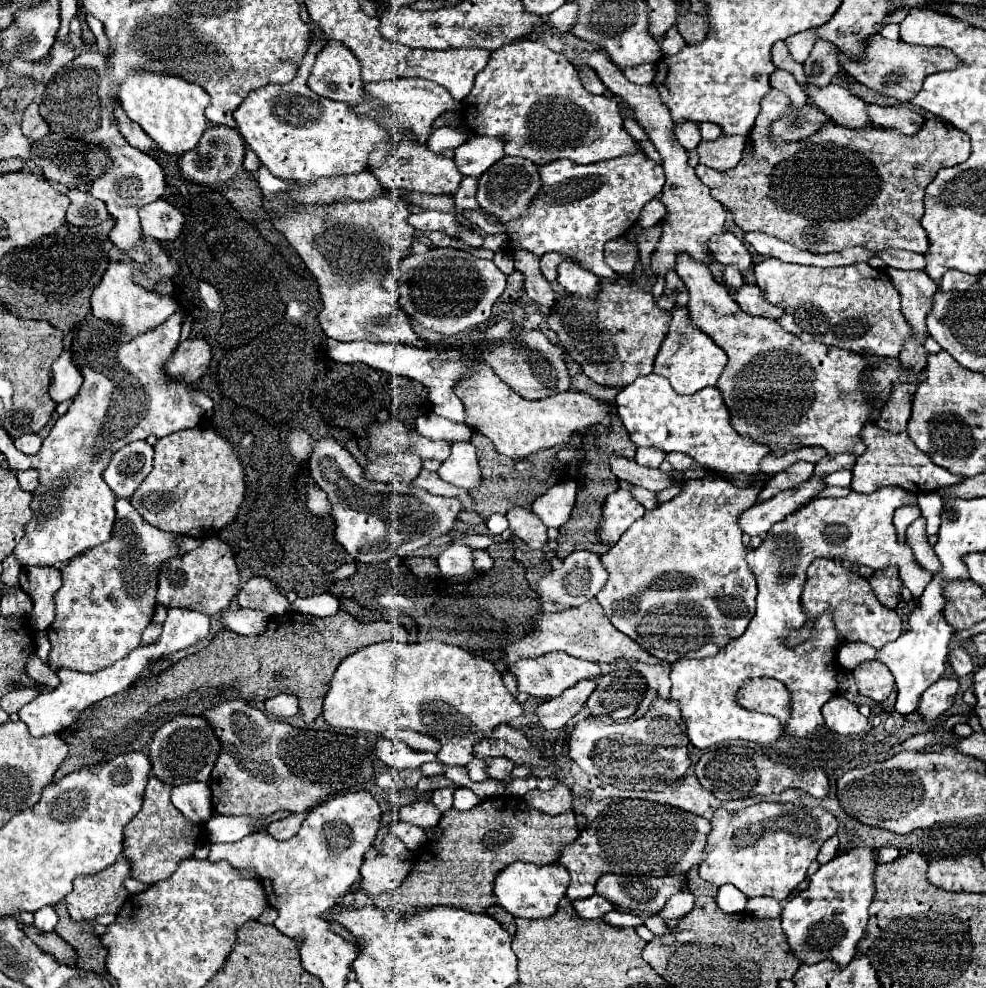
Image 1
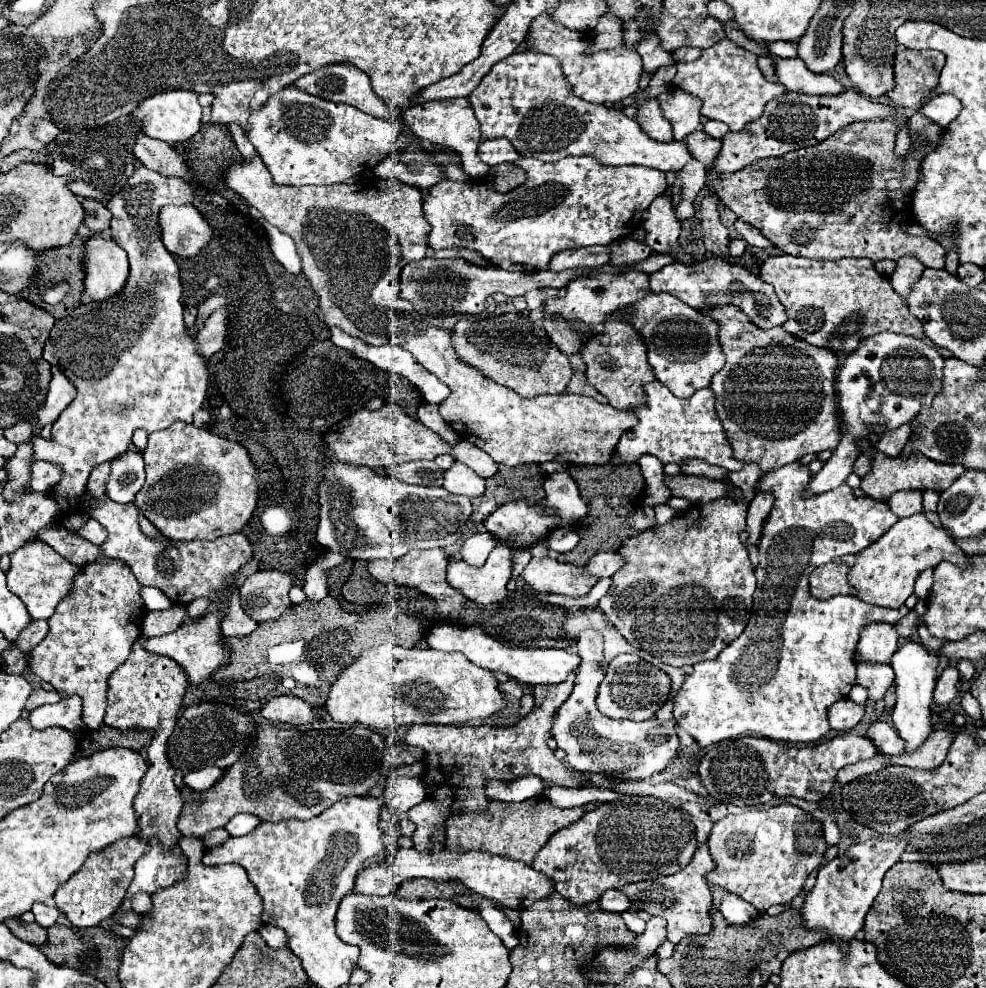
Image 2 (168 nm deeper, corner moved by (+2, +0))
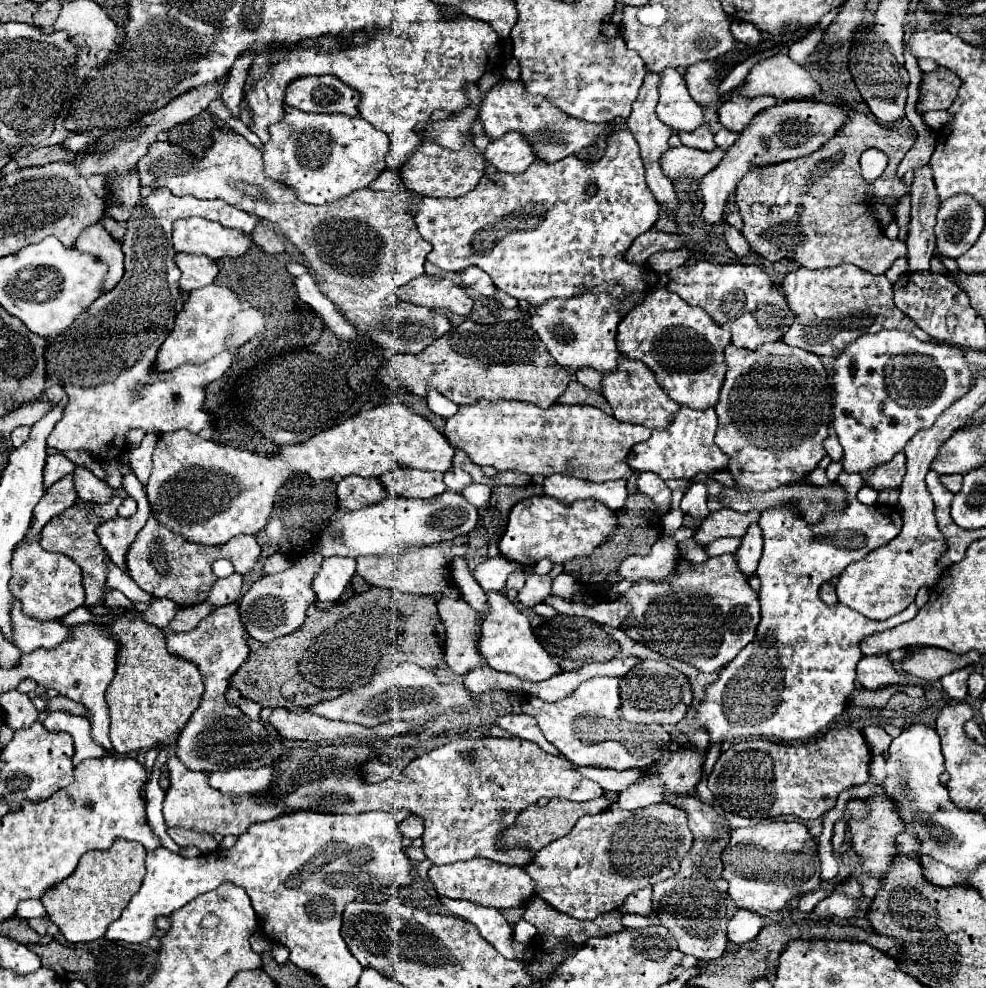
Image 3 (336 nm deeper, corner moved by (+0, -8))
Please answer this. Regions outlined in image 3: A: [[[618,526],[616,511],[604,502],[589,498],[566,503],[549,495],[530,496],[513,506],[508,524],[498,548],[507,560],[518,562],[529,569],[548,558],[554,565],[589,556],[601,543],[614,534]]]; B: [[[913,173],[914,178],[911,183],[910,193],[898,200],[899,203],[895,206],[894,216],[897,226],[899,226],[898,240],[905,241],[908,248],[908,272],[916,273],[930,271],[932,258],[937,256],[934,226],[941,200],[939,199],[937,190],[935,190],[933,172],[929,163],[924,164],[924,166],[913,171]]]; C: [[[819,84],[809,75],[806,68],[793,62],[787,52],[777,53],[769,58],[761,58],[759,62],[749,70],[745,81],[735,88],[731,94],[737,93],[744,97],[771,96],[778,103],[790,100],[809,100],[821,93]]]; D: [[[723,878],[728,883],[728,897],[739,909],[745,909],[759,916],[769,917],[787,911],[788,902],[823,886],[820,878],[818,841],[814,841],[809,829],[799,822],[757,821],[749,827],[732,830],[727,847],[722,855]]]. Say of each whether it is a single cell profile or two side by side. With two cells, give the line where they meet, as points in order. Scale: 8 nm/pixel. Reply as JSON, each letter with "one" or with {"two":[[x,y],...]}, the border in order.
{"A":"one","B":{"two":[[910,193],[910,222],[905,241]]},"C":"one","D":"one"}

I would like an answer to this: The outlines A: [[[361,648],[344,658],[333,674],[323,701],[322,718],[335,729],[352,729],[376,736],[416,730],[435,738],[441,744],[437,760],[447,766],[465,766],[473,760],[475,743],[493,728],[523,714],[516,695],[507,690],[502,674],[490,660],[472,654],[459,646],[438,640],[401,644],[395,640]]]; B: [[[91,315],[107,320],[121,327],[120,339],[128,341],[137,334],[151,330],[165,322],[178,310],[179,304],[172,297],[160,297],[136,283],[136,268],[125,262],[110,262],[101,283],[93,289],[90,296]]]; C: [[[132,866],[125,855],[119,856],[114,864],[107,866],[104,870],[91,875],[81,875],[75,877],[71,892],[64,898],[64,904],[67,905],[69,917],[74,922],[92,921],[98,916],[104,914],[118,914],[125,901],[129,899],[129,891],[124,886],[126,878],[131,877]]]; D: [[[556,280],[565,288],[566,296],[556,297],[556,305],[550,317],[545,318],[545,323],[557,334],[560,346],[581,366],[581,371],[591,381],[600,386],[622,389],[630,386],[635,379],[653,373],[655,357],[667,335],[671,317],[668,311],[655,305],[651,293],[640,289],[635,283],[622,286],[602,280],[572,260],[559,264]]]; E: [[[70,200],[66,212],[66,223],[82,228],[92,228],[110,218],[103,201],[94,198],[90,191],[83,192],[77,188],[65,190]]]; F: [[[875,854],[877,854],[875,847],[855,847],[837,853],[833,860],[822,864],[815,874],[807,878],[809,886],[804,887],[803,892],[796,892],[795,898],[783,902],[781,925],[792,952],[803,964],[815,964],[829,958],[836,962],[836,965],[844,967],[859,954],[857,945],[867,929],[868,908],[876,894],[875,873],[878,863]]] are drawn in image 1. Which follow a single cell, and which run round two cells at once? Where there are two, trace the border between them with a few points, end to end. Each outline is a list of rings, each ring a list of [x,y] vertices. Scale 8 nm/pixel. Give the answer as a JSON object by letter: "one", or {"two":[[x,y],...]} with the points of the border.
{"A":"one","B":"one","C":"one","D":{"two":[[603,280],[597,296],[592,299],[578,297],[570,292],[566,293]]},"E":"one","F":"one"}

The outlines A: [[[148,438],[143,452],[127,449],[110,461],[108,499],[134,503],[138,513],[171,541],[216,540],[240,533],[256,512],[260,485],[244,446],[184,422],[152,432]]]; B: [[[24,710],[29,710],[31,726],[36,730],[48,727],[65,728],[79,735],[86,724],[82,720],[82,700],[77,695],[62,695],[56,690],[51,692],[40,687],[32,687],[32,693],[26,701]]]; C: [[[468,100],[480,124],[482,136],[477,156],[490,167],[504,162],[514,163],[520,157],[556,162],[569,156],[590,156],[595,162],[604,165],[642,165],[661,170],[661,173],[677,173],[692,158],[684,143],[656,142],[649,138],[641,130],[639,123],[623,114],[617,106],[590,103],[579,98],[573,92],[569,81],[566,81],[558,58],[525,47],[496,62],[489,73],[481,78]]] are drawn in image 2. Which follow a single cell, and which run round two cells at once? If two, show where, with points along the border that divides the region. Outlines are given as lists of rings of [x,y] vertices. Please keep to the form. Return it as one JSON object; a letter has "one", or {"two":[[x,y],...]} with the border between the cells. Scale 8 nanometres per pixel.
{"A":{"two":[[142,452],[145,478],[142,486],[133,498],[134,502]]},"B":{"two":[[63,696],[58,702],[46,703],[31,711]]},"C":{"two":[[482,139],[505,137],[520,156]]}}

